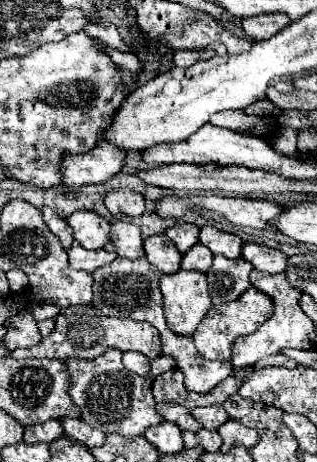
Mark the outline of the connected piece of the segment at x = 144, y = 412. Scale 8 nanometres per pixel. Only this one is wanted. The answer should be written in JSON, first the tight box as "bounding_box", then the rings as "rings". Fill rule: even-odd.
{"bounding_box":[65,348,176,438],"rings":[[[111,348],[103,356],[95,360],[65,360],[67,374],[71,376],[69,396],[81,408],[81,418],[91,426],[105,434],[121,434],[127,438],[139,436],[145,428],[163,422],[163,416],[155,410],[155,400],[151,394],[153,378],[176,366],[174,358],[159,356],[150,362],[151,378],[143,378],[139,374],[129,372],[121,364],[121,352]]]}

